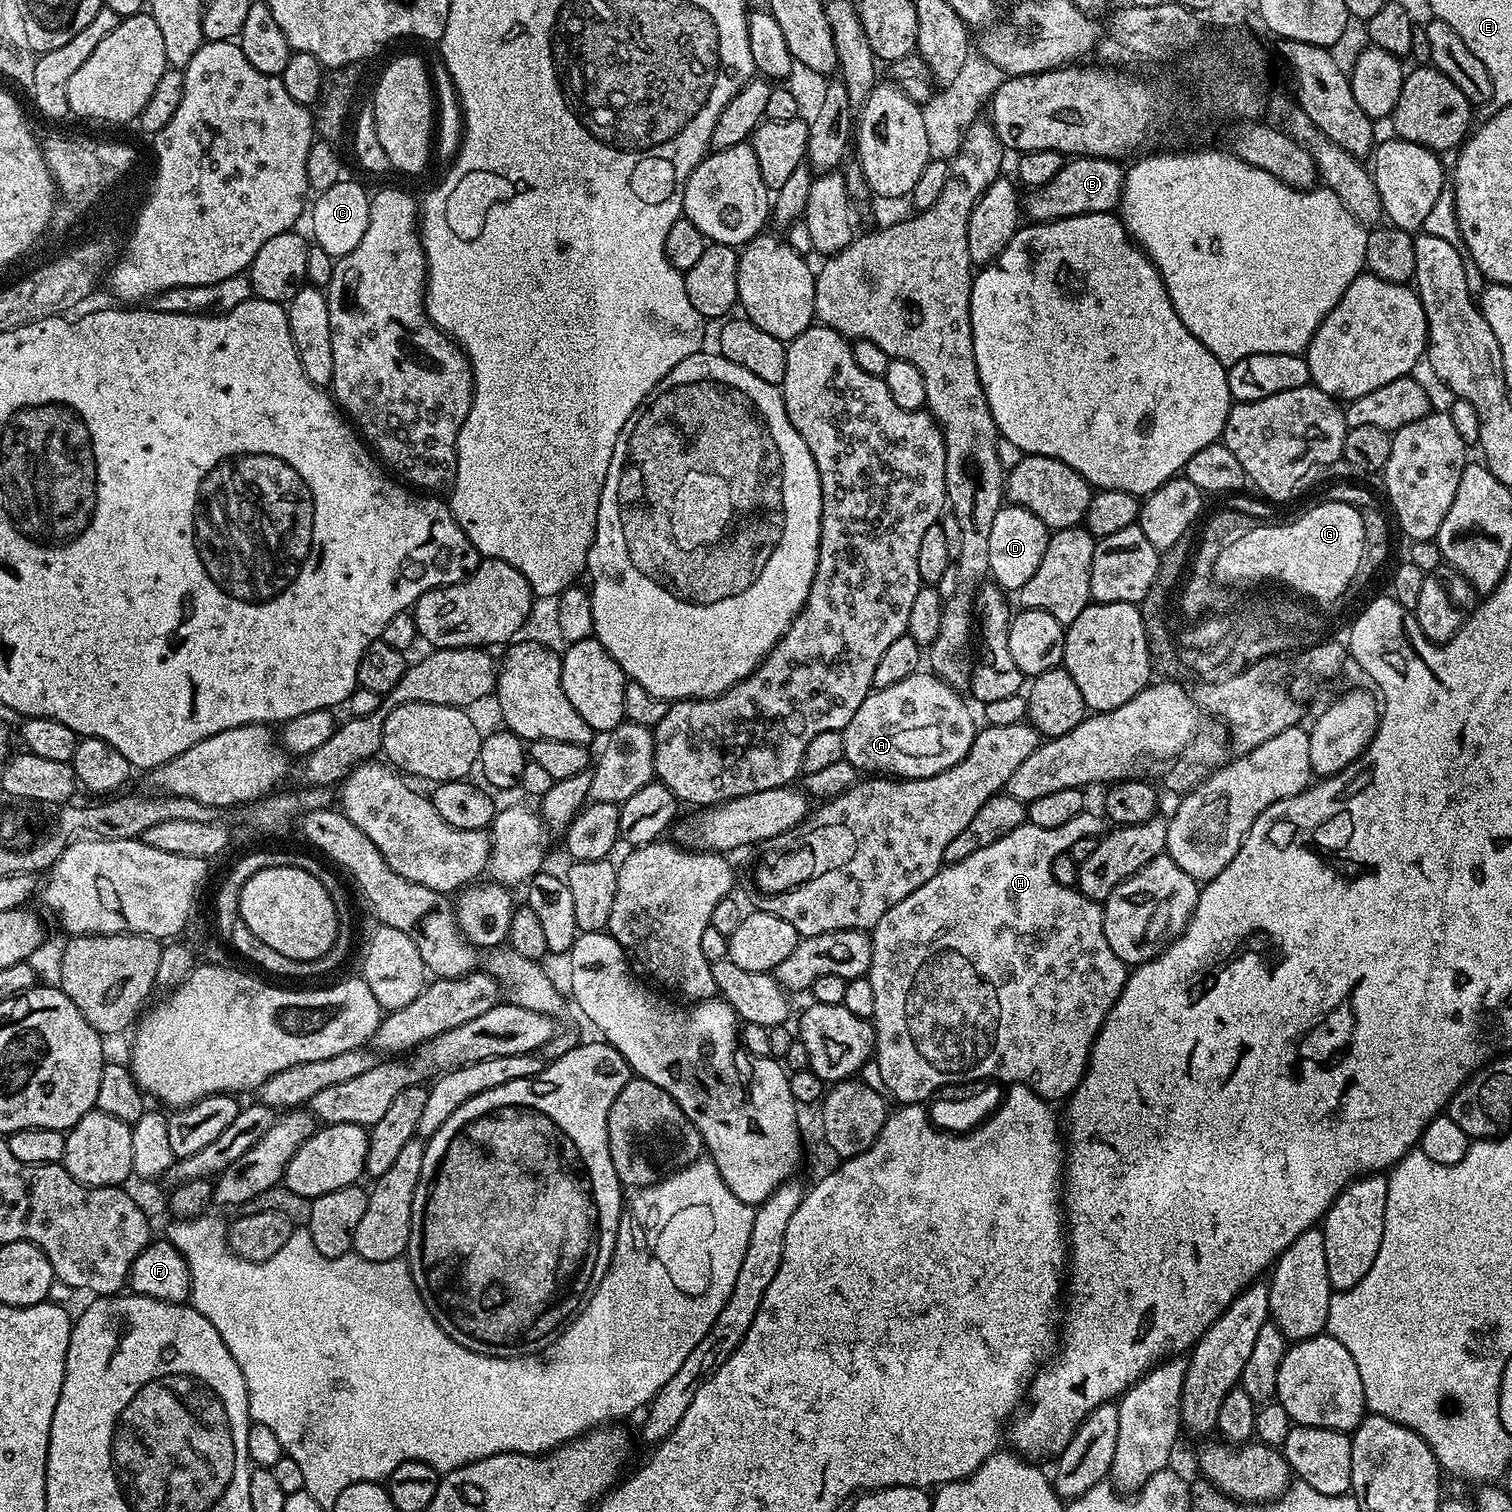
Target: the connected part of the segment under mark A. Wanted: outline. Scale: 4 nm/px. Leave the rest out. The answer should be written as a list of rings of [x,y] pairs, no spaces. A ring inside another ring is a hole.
[[[917,670],[894,686],[877,688],[858,706],[854,718],[842,730],[844,737],[844,759],[849,760],[861,773],[887,774],[892,778],[924,780],[927,776],[942,774],[950,770],[970,750],[978,731],[978,723],[957,689],[951,688],[945,680],[928,670]]]

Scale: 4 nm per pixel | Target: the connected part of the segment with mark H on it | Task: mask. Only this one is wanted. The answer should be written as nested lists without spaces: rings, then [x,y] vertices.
[[[1085,810],[1074,814],[1074,818],[1070,818],[1070,822],[1066,822],[1066,826],[1034,826],[1030,823],[1020,824],[1014,830],[1010,830],[1010,834],[1006,834],[1002,838],[998,838],[998,842],[990,842],[990,846],[982,846],[982,850],[974,850],[974,854],[970,854],[970,858],[962,858],[962,862],[954,862],[953,864],[945,863],[934,874],[934,878],[930,878],[930,882],[922,882],[922,886],[918,886],[918,890],[914,890],[914,894],[906,894],[906,898],[902,898],[902,902],[898,902],[898,906],[890,906],[890,910],[886,910],[886,914],[882,914],[882,918],[878,918],[878,922],[870,929],[872,938],[872,957],[870,958],[870,970],[867,977],[871,988],[874,989],[874,1014],[872,1020],[876,1029],[876,1050],[874,1053],[874,1061],[882,1070],[883,1081],[886,1082],[886,1090],[888,1096],[893,1101],[899,1102],[901,1105],[918,1104],[921,1102],[928,1102],[933,1099],[947,1084],[964,1084],[967,1080],[974,1080],[973,1082],[997,1081],[1003,1082],[1005,1085],[1011,1086],[1014,1084],[1026,1084],[1029,1088],[1039,1094],[1043,1100],[1049,1102],[1067,1101],[1071,1096],[1072,1091],[1076,1089],[1082,1082],[1084,1073],[1088,1071],[1088,1056],[1092,1053],[1092,1044],[1096,1041],[1096,1036],[1100,1033],[1100,1028],[1104,1024],[1104,1019],[1108,1017],[1108,1012],[1118,1002],[1118,998],[1124,989],[1124,983],[1128,980],[1130,971],[1129,965],[1123,964],[1118,958],[1118,954],[1114,954],[1114,950],[1110,950],[1110,942],[1106,942],[1106,934],[1104,933],[1104,909],[1099,903],[1090,898],[1086,898],[1076,888],[1067,888],[1062,886],[1054,878],[1052,873],[1052,863],[1054,858],[1058,858],[1058,854],[1063,852],[1070,852],[1071,846],[1080,838],[1087,836],[1099,837],[1105,831],[1106,820],[1099,811],[1091,812]]]

